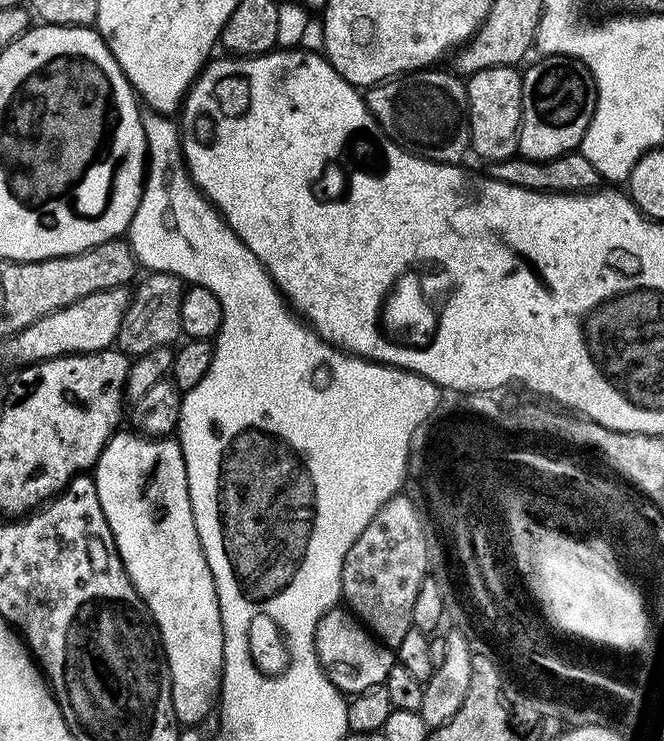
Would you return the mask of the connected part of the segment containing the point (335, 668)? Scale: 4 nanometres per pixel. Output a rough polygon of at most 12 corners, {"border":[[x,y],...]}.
{"border":[[337,606],[316,627],[316,653],[339,692],[383,685],[393,649]]}

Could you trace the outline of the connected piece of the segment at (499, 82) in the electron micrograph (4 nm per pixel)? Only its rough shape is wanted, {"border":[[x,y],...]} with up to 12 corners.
{"border":[[521,69],[478,70],[466,83],[471,155],[517,155]]}

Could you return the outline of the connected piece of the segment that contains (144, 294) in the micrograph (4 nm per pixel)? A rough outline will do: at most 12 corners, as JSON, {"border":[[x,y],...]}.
{"border":[[185,281],[135,285],[115,347],[129,358],[175,345]]}

